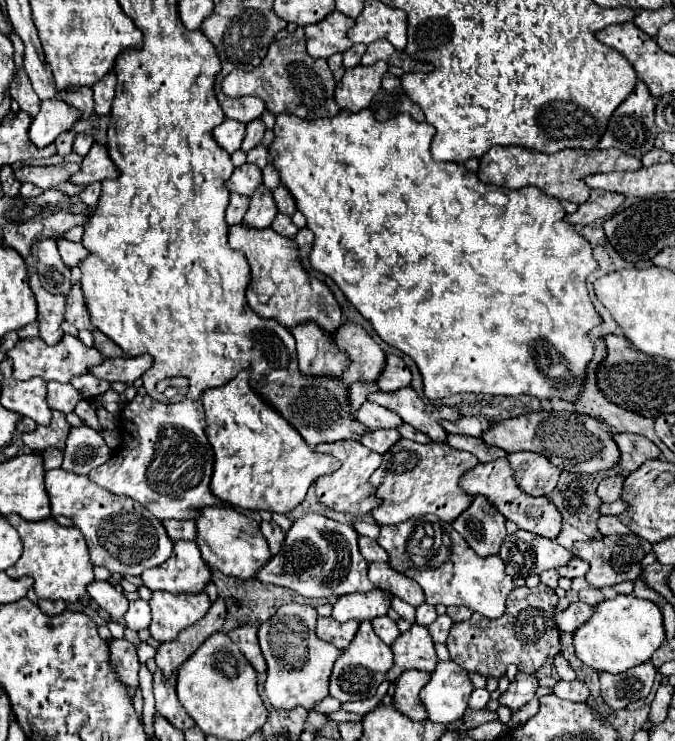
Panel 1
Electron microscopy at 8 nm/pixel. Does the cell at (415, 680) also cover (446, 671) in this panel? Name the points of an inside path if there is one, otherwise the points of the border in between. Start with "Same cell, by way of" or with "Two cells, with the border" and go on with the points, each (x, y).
Two cells, with the border (426, 720), (426, 709), (424, 709), (420, 701), (419, 694), (422, 687), (430, 681), (431, 674)

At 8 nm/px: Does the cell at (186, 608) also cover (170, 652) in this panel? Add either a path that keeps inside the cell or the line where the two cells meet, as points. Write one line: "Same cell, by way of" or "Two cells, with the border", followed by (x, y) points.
Two cells, with the border (161, 644), (174, 642), (183, 630), (194, 626), (194, 623), (205, 617), (208, 609), (211, 607), (211, 603)

